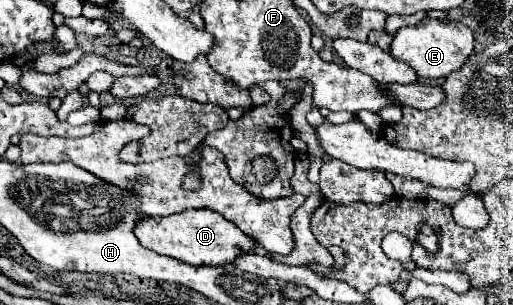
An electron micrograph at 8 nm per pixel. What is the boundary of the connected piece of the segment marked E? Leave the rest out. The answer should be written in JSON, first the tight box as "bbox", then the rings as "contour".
{"bbox":[391,19,473,79],"contour":[[[425,19],[413,27],[403,27],[395,33],[391,43],[391,57],[405,61],[419,77],[439,79],[461,69],[473,53],[473,31],[463,23]]]}

